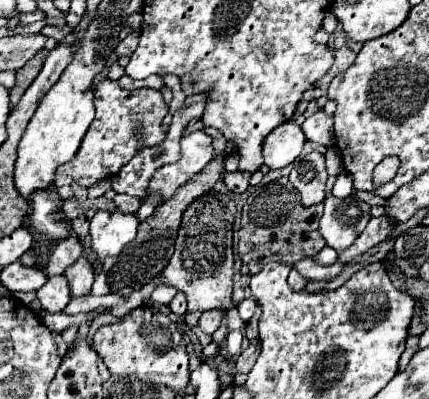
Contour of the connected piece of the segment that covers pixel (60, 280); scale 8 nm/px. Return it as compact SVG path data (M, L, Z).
M59 275L55 279L47 279L47 283L37 291L37 299L39 299L43 311L49 311L49 313L63 311L71 299L71 295L67 291L65 275Z

